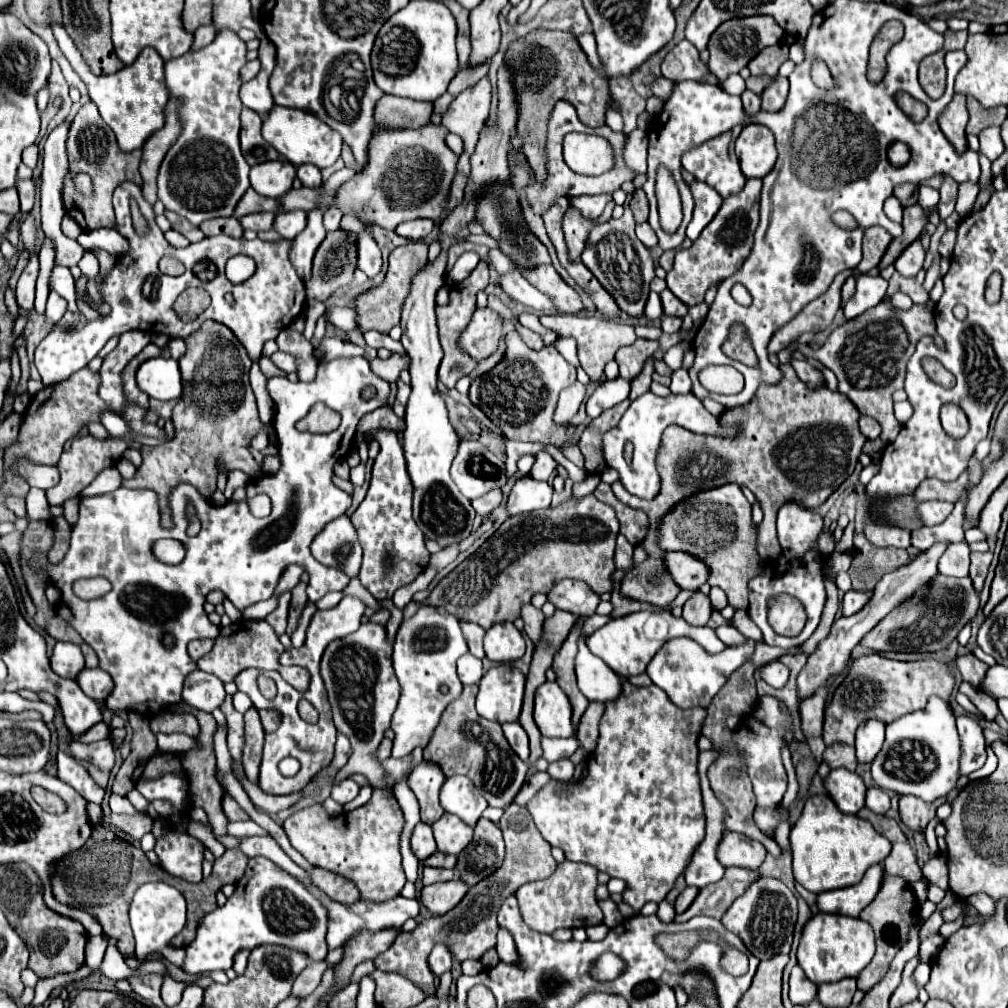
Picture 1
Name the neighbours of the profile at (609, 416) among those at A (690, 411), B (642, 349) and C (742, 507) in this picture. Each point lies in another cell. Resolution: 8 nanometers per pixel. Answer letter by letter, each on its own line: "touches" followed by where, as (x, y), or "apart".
A: touches (608, 431)
B: apart
C: apart

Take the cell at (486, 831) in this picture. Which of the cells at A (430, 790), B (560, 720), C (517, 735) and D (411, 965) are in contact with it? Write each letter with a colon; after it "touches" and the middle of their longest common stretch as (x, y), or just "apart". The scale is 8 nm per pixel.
A: apart
B: apart
C: apart
D: touches (502, 861)

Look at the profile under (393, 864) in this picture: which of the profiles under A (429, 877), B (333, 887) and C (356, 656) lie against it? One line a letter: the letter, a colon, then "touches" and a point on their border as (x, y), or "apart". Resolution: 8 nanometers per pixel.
A: apart
B: touches (341, 875)
C: touches (384, 794)

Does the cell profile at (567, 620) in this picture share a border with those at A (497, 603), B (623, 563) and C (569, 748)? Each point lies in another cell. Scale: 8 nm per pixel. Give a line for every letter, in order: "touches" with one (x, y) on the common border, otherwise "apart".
A: apart
B: apart
C: touches (541, 747)

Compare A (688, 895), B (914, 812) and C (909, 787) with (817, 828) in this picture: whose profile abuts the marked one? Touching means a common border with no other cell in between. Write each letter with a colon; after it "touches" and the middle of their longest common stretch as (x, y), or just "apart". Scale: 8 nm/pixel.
A: apart
B: apart
C: apart

